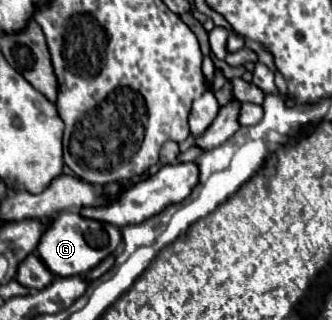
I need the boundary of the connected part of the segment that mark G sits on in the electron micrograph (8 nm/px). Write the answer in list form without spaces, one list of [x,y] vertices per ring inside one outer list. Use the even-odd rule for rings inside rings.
[[[57,212],[47,220],[47,228],[37,244],[37,254],[43,264],[59,278],[81,276],[95,268],[103,258],[113,254],[121,242],[121,234],[113,224],[91,220],[79,212]]]

